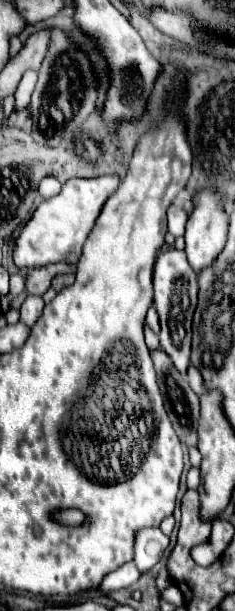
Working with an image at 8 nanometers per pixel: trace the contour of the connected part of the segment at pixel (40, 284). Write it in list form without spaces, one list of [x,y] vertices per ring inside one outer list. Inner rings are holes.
[[[48,264],[44,268],[34,268],[28,272],[28,294],[36,294],[36,296],[42,296],[48,288],[50,288],[50,282],[54,276],[58,274],[68,274],[68,272],[74,272],[76,266],[68,266],[68,264]]]

